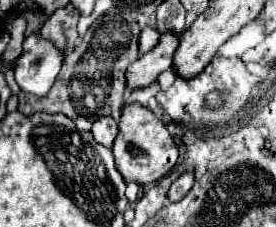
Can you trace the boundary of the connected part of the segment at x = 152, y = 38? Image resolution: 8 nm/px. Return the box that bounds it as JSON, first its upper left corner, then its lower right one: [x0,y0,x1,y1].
[140,27,160,53]

